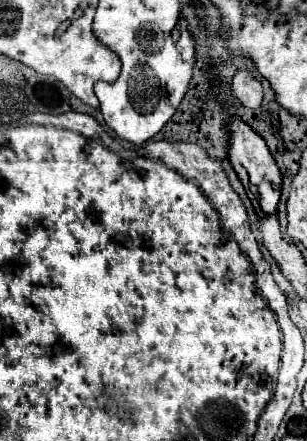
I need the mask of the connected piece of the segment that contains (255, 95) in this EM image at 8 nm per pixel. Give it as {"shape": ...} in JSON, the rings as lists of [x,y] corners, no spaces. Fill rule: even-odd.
{"shape":[[[240,68],[232,78],[232,94],[248,108],[258,108],[262,104],[262,84],[246,68]]]}

